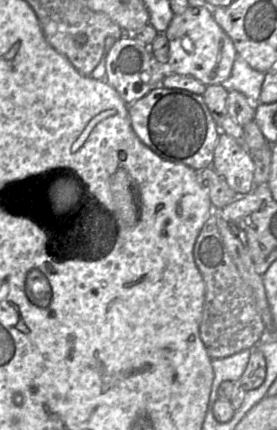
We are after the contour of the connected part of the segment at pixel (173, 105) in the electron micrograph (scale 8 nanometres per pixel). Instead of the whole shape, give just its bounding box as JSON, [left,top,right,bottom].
[128,82,221,171]

